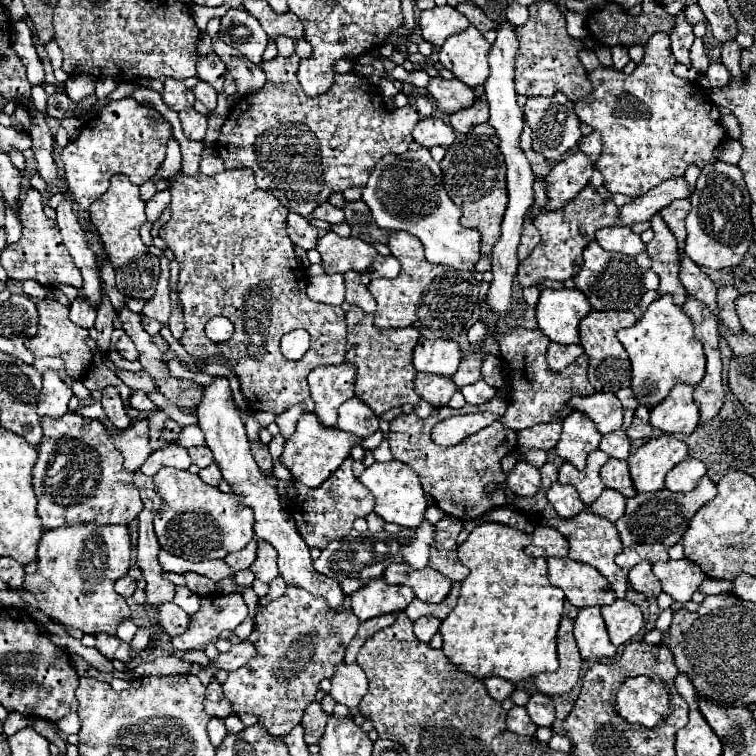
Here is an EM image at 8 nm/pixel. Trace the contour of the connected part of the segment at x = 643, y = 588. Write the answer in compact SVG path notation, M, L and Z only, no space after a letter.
M641 562L635 568L631 568L629 570L629 582L631 582L633 590L645 594L647 598L651 598L651 596L657 598L661 594L661 582L651 572L651 564L649 562Z

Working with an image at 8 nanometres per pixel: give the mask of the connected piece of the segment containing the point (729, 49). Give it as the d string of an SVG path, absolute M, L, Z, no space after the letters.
M729 40L721 46L721 62L727 66L733 78L741 78L741 68L739 68L739 56L741 56L741 46L737 46L735 40Z

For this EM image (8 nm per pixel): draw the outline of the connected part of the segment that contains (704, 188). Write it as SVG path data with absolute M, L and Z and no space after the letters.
M727 162L707 164L697 178L697 186L691 200L691 212L687 216L687 240L685 254L697 264L707 268L729 268L737 266L743 260L751 240L753 240L753 224L751 224L751 196L747 192L743 174L737 166Z

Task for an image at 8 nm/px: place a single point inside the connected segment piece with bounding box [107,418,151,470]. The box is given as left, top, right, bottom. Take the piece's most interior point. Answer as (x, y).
(133, 442)

